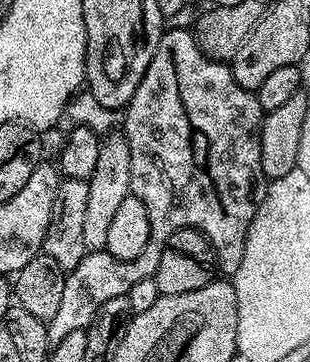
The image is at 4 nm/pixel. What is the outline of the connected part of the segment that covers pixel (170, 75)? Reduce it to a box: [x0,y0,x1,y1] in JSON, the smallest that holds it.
[46,28,265,346]

